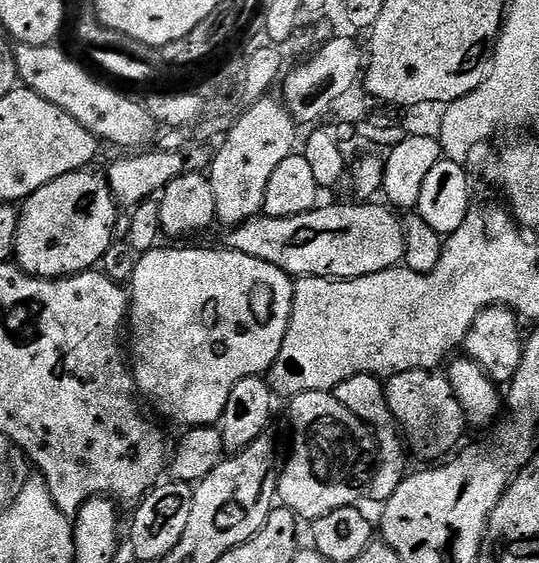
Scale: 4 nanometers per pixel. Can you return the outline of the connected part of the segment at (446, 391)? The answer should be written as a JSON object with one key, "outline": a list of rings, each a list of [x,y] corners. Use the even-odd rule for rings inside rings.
{"outline":[[[439,370],[407,371],[391,376],[386,386],[390,409],[398,421],[409,452],[415,458],[417,455],[420,459],[440,461],[451,456],[461,446],[460,438],[464,435],[466,420],[447,374]]]}

